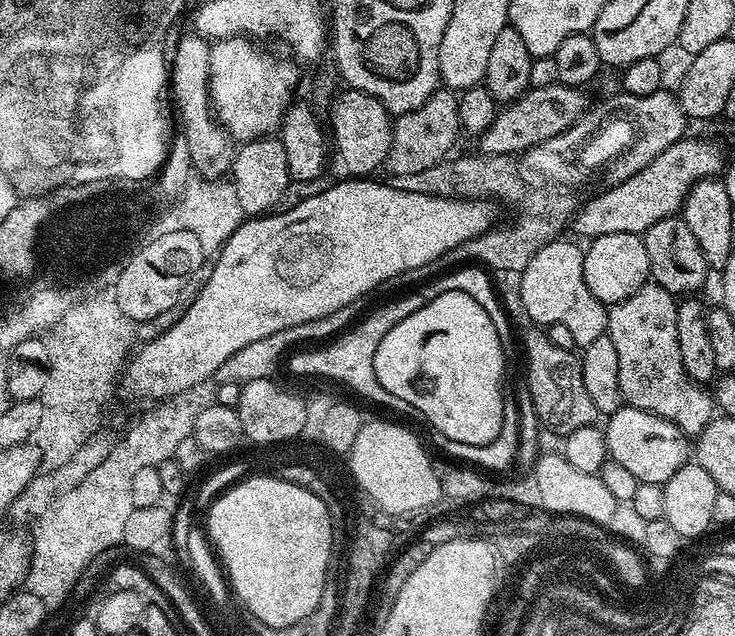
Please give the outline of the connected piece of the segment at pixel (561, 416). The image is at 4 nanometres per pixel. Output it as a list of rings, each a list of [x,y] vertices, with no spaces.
[[[536,326],[529,329],[524,336],[524,344],[522,340],[524,360],[528,363],[526,394],[535,408],[539,423],[547,431],[550,429],[558,436],[568,435],[576,429],[595,423],[600,413],[591,401],[586,386],[583,385],[579,355],[554,346],[554,342],[550,342],[547,331]]]

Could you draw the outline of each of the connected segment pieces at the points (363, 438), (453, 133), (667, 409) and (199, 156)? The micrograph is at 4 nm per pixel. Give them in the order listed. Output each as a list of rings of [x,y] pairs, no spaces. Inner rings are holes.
[[[369,419],[362,424],[353,448],[346,455],[357,486],[373,500],[375,507],[395,518],[432,508],[440,500],[440,476],[424,449],[427,447],[413,429],[400,424]]]
[[[437,90],[417,112],[407,112],[395,117],[386,168],[389,168],[392,176],[430,170],[430,166],[441,163],[452,152],[450,150],[459,136],[462,136],[462,129],[458,118],[457,93],[452,90]]]
[[[654,282],[643,284],[638,290],[634,290],[634,294],[630,294],[630,298],[626,298],[622,302],[611,305],[608,308],[608,331],[606,335],[610,338],[610,342],[614,342],[614,347],[618,353],[618,386],[624,395],[625,405],[629,408],[637,408],[638,410],[646,410],[650,414],[654,414],[658,418],[666,418],[666,422],[674,422],[674,426],[678,426],[678,430],[682,430],[685,436],[689,438],[700,437],[702,432],[706,430],[706,426],[714,417],[714,401],[712,393],[707,387],[701,386],[690,378],[690,374],[686,374],[686,366],[682,366],[682,350],[678,350],[678,314],[676,313],[677,297],[673,296],[670,290],[666,290],[662,286],[658,286]]]
[[[189,30],[184,37],[176,40],[177,50],[174,53],[174,60],[170,64],[170,92],[176,99],[176,108],[180,111],[180,124],[184,127],[184,144],[188,147],[187,159],[192,161],[192,167],[203,177],[209,180],[218,180],[229,175],[232,158],[234,155],[234,141],[225,132],[220,121],[216,119],[212,111],[212,99],[208,93],[208,79],[210,78],[210,54],[212,44],[205,37],[195,30]]]

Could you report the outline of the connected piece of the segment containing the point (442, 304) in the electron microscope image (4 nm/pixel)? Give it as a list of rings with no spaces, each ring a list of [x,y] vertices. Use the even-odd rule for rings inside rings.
[[[456,292],[426,300],[420,310],[398,322],[378,345],[374,354],[374,374],[392,398],[405,400],[409,409],[428,412],[432,424],[444,428],[448,436],[480,444],[480,440],[496,436],[496,424],[500,424],[500,403],[504,401],[506,391],[504,359],[506,353],[500,341],[499,328],[490,322],[486,310],[474,302],[469,292]]]

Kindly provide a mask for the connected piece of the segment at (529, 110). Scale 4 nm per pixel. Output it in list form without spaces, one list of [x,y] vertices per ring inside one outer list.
[[[566,84],[529,87],[517,100],[501,107],[497,111],[494,122],[490,122],[490,130],[478,137],[479,151],[486,155],[524,154],[538,143],[546,142],[555,135],[562,134],[568,127],[574,126],[581,115],[590,108],[587,91],[579,88],[569,88]]]

